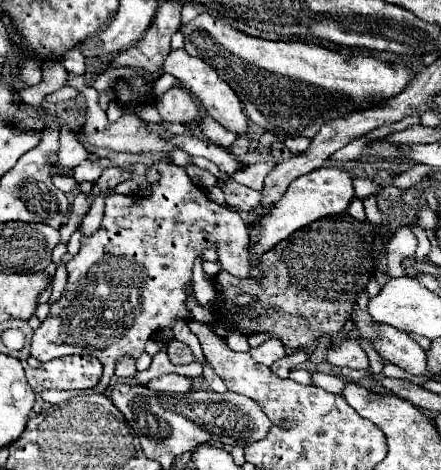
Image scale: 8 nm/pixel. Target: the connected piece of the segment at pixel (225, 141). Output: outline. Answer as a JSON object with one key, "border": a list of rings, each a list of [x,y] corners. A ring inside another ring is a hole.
{"border":[[[203,117],[203,119],[199,121],[199,129],[203,129],[203,135],[205,135],[209,141],[213,141],[213,143],[217,143],[217,145],[221,145],[221,147],[229,147],[229,145],[237,139],[235,133],[227,131],[223,125],[219,125],[217,121],[213,121],[211,117]]]}

